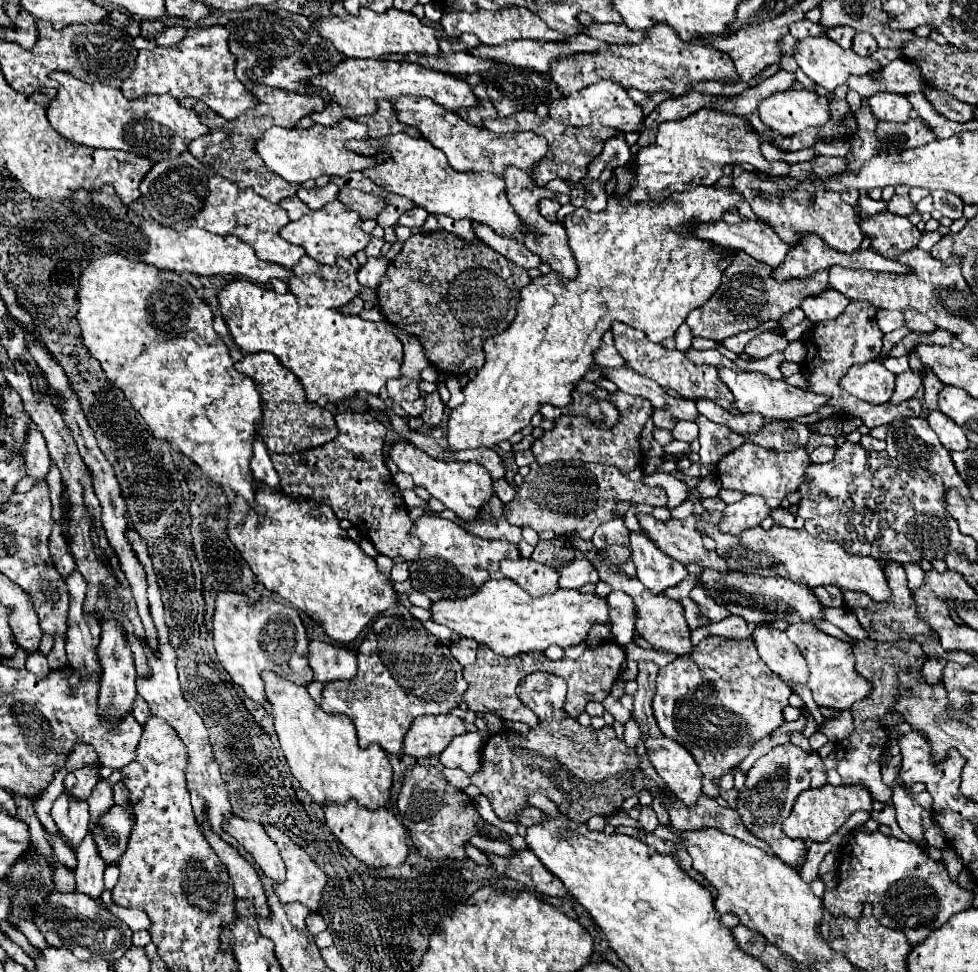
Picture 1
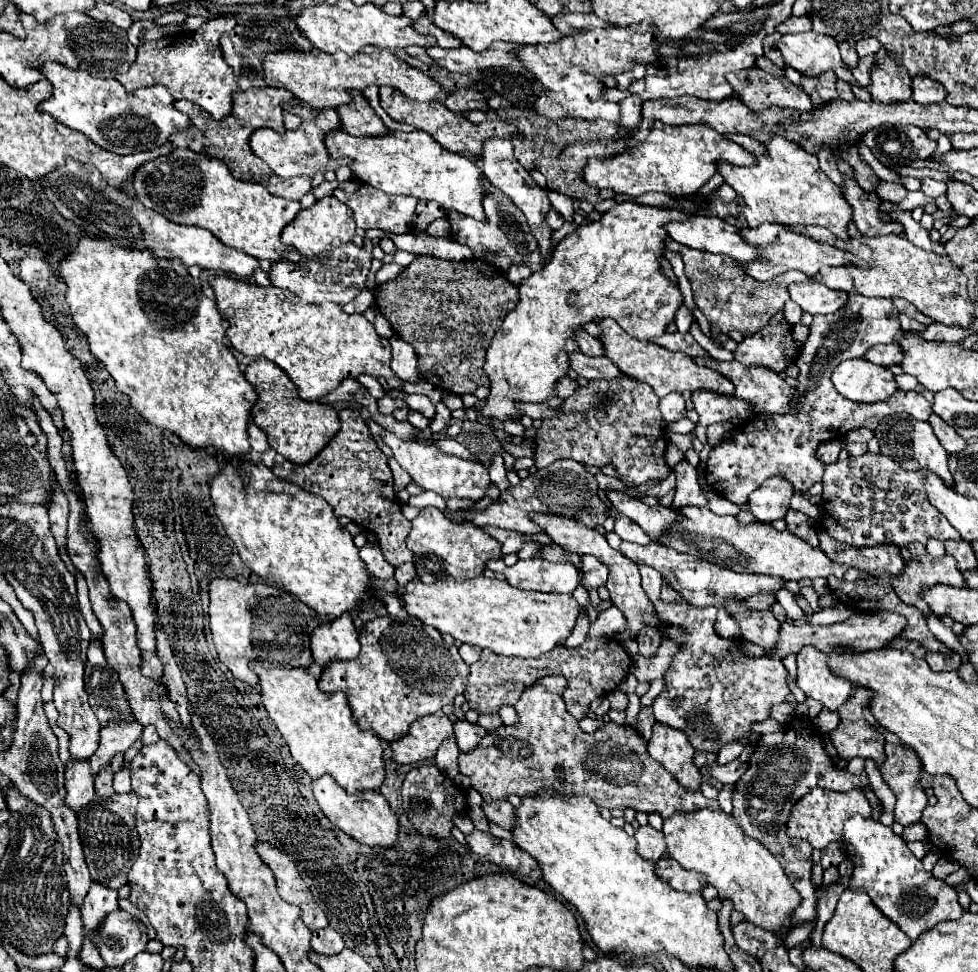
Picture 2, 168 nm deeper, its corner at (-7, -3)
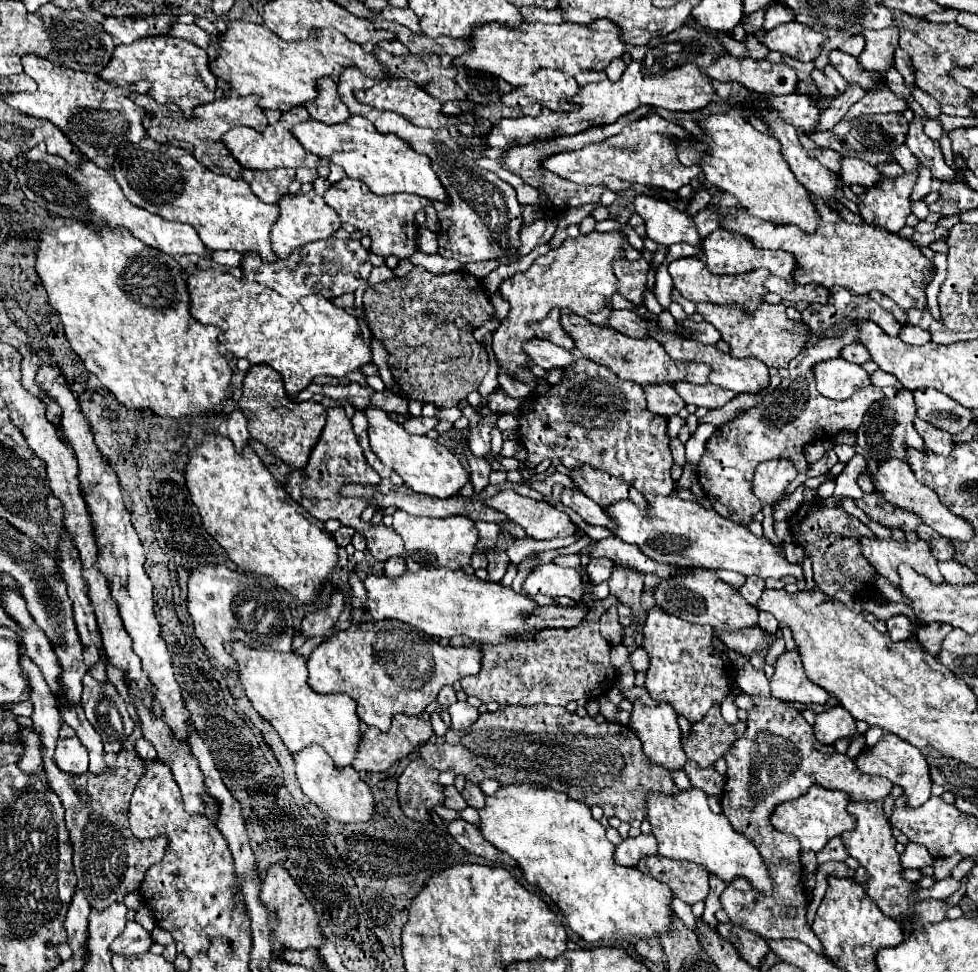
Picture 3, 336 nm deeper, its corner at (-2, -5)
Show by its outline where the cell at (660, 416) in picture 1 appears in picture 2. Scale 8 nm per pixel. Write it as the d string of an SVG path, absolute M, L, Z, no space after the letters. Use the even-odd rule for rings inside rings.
M669 393L659 399L659 411L665 421L677 421L685 417L685 399L681 393Z

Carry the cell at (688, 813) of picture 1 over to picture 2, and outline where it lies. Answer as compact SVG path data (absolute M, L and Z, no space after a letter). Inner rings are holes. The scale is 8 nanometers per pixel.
M545 677L527 687L521 699L515 703L517 723L511 727L499 727L487 731L473 751L459 753L459 771L471 779L471 787L481 793L483 799L507 799L507 795L537 795L539 791L553 791L563 795L587 795L601 809L635 809L643 813L659 813L663 819L673 811L693 811L701 807L719 807L717 801L705 799L701 791L683 789L671 773L667 773L655 759L647 755L647 741L629 725L615 725L607 721L595 733L583 733L579 723L567 713L561 697L567 681L561 677Z

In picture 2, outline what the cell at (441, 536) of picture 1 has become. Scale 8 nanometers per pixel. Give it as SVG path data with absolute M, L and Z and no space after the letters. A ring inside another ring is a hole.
M425 507L411 521L411 533L407 535L407 547L413 551L413 565L417 569L417 577L423 583L435 583L437 573L449 573L453 579L473 579L479 577L489 559L501 557L501 545L493 537L489 537L475 523L455 523L449 521L447 515L435 507Z

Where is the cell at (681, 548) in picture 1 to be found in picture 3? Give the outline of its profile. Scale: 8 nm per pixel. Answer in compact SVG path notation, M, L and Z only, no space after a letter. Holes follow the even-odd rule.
M582 465L580 469L572 469L572 479L580 487L584 495L588 495L592 501L596 501L600 507L614 505L614 501L634 501L638 509L648 509L648 501L642 493L638 493L632 485L626 485L624 481L594 469L590 465Z

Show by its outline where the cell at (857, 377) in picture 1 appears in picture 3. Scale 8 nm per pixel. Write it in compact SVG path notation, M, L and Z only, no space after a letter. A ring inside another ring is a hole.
M842 357L814 365L814 375L818 381L818 393L834 401L844 401L856 391L872 385L870 375L860 365Z

